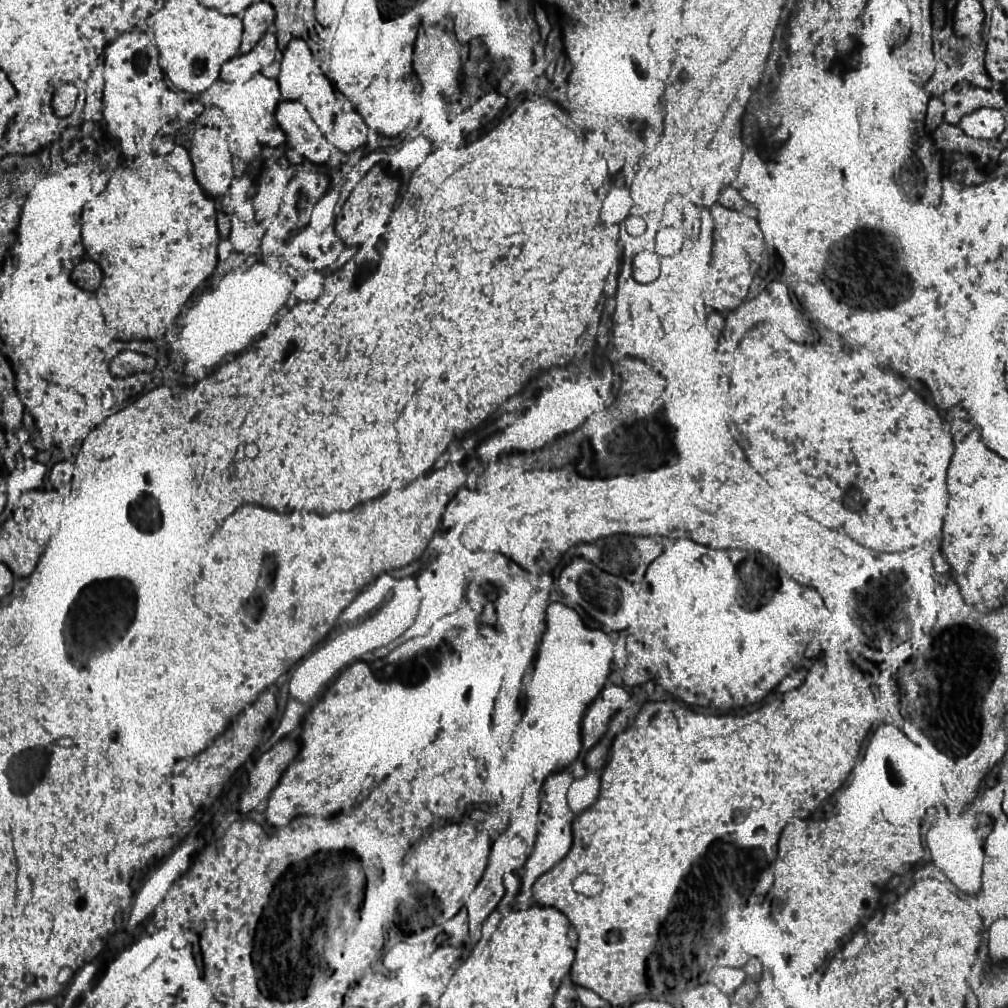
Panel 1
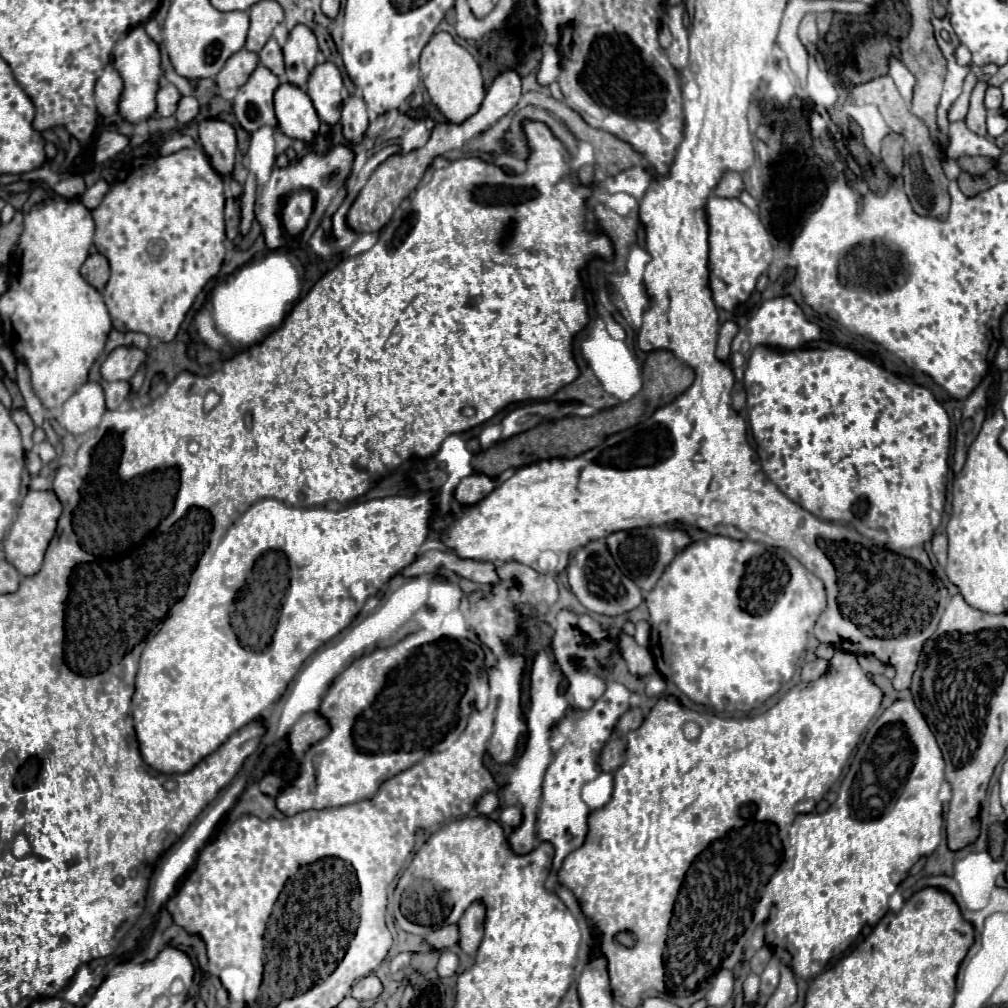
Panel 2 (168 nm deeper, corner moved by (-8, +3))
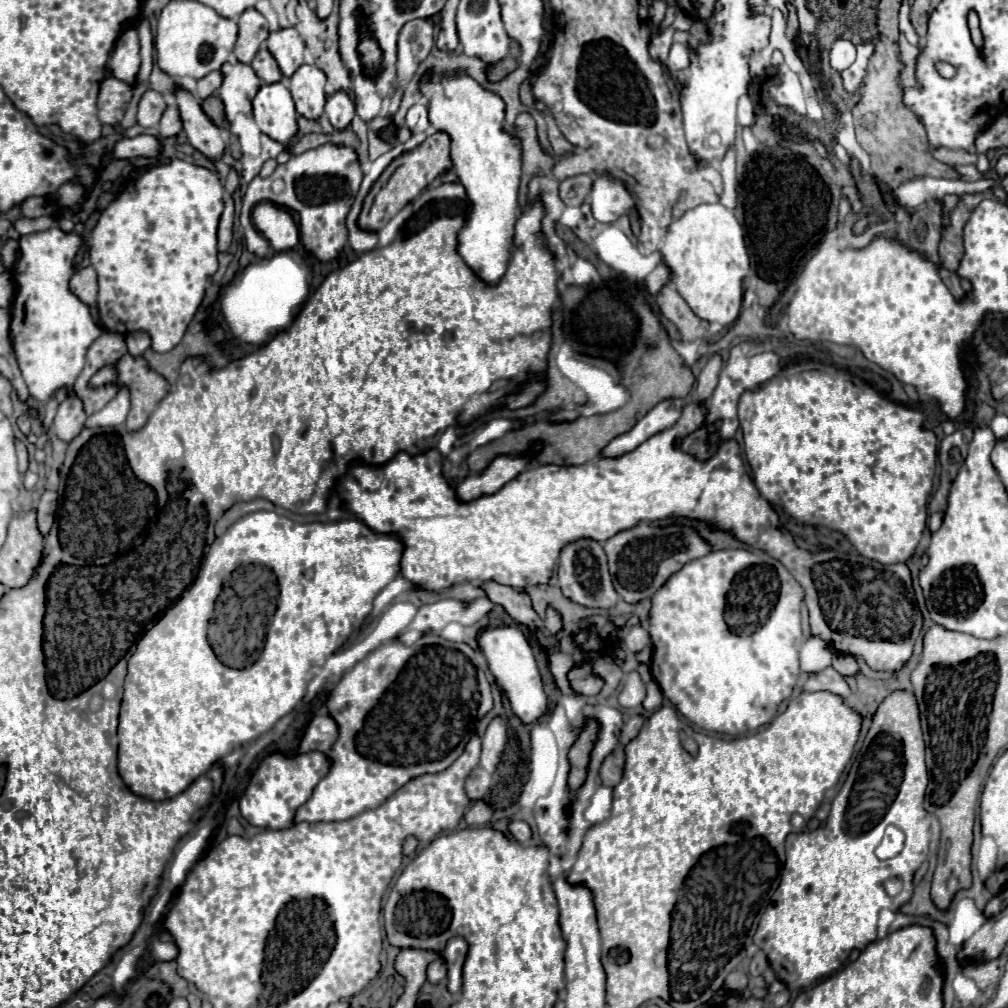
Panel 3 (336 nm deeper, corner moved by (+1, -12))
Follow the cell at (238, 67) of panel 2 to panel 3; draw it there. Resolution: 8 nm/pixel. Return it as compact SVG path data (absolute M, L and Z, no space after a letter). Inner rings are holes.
M220 70L210 72L208 76L204 76L204 80L198 80L198 84L196 84L196 94L198 94L200 98L208 98L208 96L212 96L212 94L222 86L222 82L224 82L224 74L222 74Z

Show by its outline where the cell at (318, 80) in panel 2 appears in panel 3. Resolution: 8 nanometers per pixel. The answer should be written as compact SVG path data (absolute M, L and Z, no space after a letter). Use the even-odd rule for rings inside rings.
M300 66L288 80L296 112L308 120L318 120L324 114L328 94L324 90L326 74L316 66Z

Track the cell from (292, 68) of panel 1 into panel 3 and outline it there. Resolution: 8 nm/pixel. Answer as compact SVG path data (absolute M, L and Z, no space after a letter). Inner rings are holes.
M294 28L270 32L268 50L276 58L284 78L290 78L304 64L304 40Z

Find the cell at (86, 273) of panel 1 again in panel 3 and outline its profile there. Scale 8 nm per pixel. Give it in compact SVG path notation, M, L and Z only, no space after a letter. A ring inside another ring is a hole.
M86 266L78 270L70 280L70 290L88 306L96 304L98 296L98 284L96 284L96 272L92 266Z

